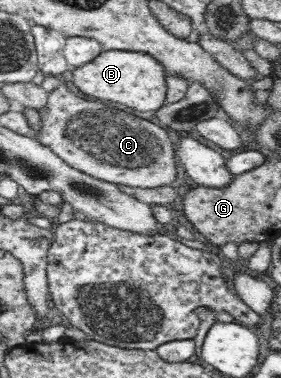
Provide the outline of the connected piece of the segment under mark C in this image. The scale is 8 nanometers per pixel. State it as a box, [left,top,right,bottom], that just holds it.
[34,81,177,188]

